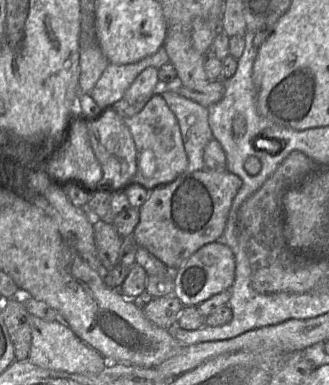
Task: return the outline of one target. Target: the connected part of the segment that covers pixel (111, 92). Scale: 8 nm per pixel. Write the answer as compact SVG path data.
M160 48L154 54L135 63L109 63L89 94L101 109L112 107L124 97L126 90L145 68L152 66L158 69L168 62L167 52Z

